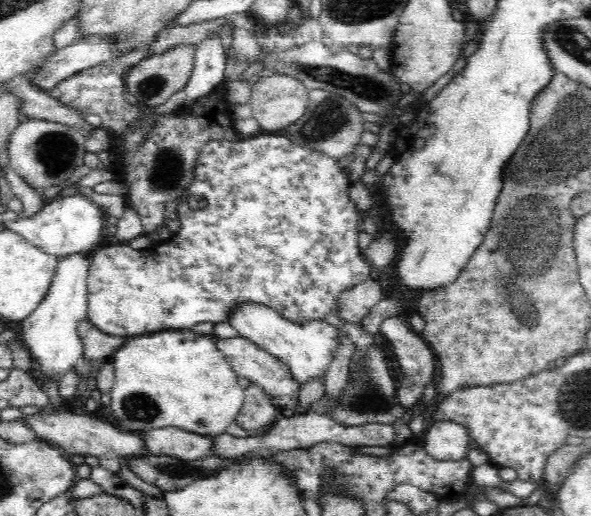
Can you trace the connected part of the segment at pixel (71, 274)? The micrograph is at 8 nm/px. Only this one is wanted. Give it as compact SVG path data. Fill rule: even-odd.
M82 251L61 257L46 296L21 322L22 341L20 342L30 351L30 355L36 361L34 378L40 385L46 378L53 378L60 373L64 376L68 371L74 370L74 366L84 359L84 347L77 333L77 324L82 320L87 320L90 264L91 258L88 258L88 254L82 254Z

